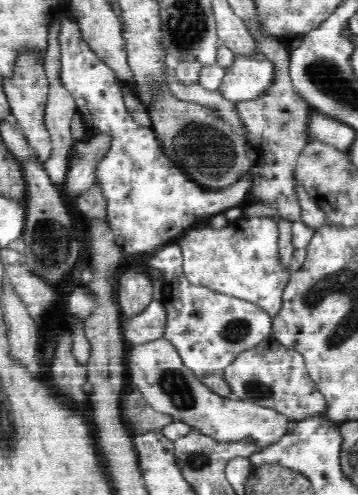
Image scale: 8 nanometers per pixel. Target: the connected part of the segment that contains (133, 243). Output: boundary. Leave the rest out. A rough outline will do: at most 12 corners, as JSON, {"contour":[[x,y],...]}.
{"contour":[[74,20],[61,22],[60,82],[96,164],[124,252],[175,242],[238,206],[252,171],[200,190],[128,113],[123,84]]}

